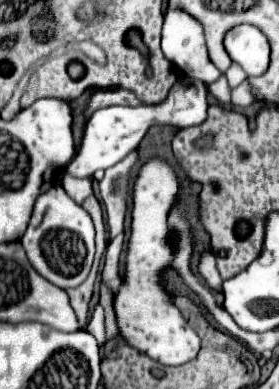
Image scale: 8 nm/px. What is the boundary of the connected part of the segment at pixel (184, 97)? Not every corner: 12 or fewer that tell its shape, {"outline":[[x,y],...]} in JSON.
{"outline":[[178,80],[166,100],[100,108],[64,170],[92,178],[136,150],[150,126],[206,120],[206,84]]}

